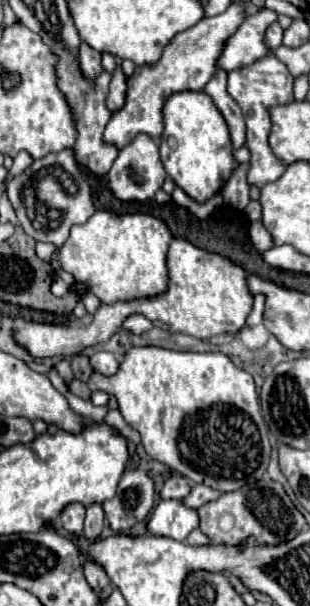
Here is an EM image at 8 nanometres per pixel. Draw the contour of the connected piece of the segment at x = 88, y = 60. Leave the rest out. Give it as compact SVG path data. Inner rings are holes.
M81 43L81 53L79 53L79 61L81 61L81 69L85 73L85 77L93 79L95 75L99 75L101 69L101 53L87 47L87 43Z

